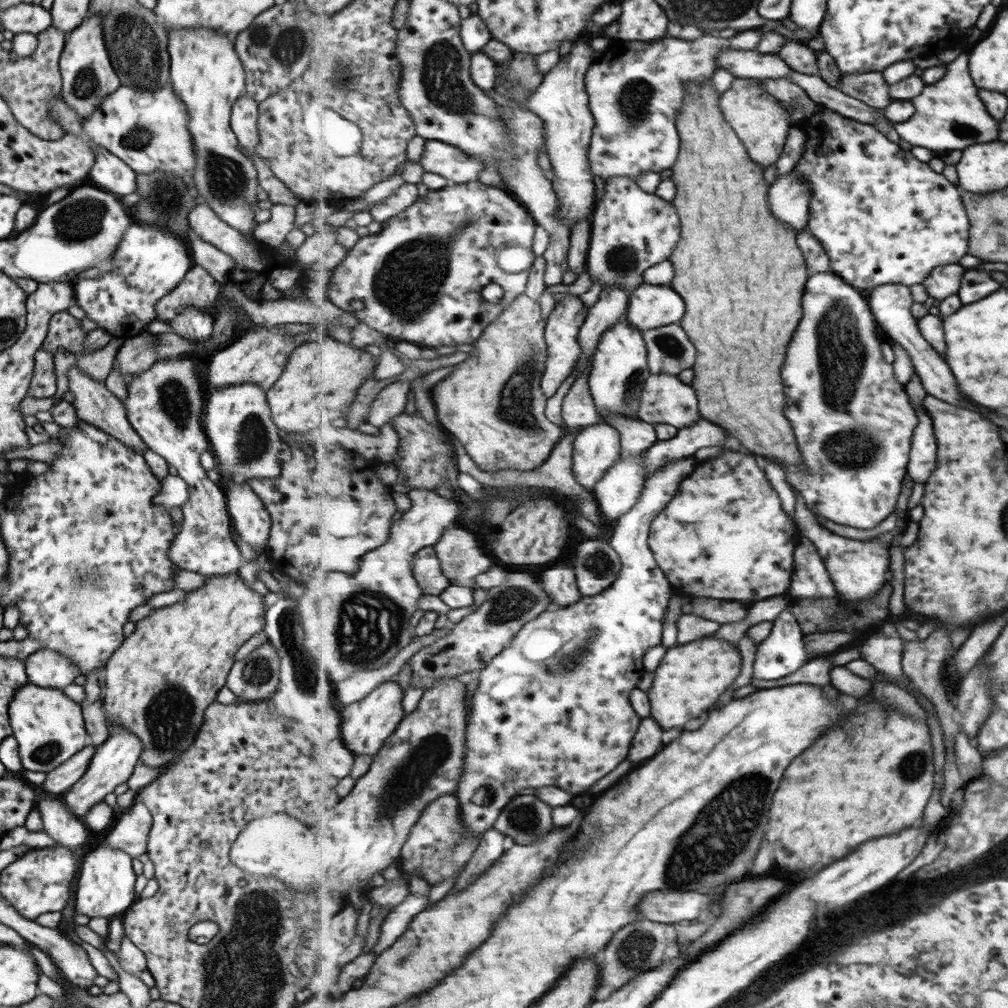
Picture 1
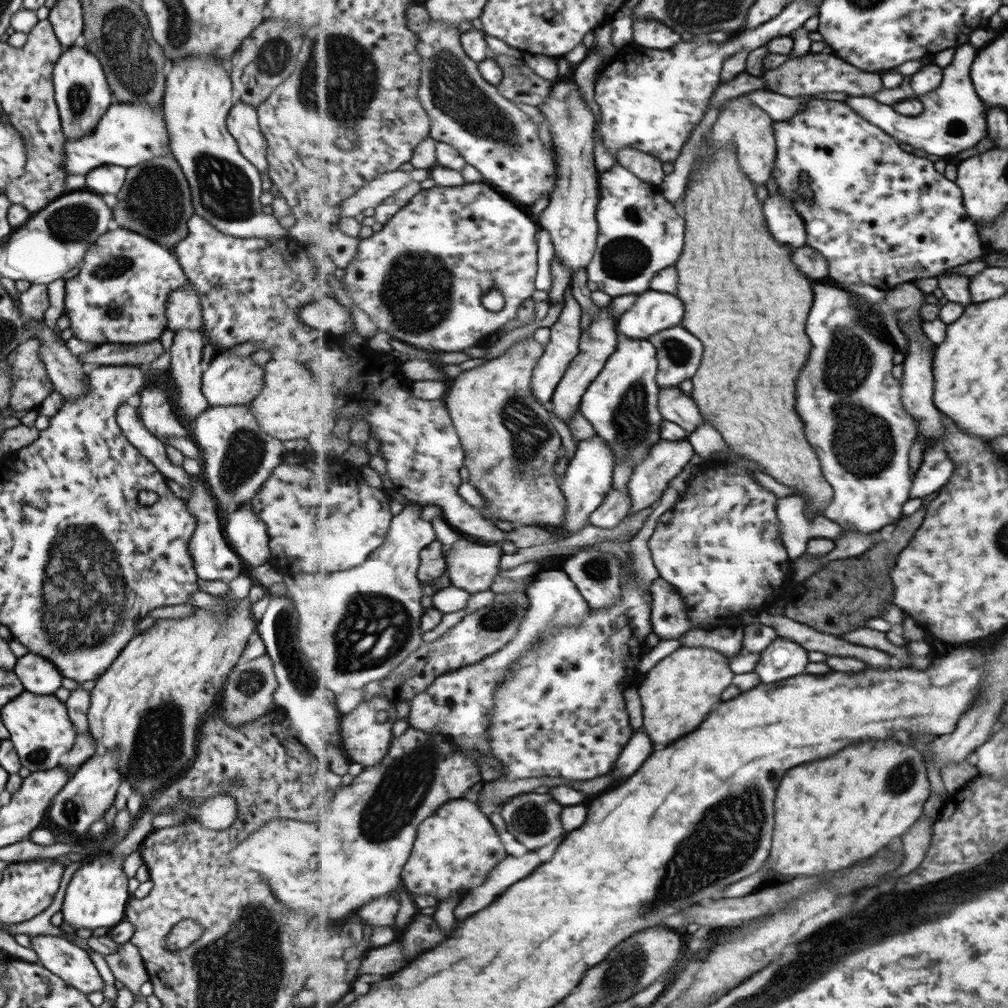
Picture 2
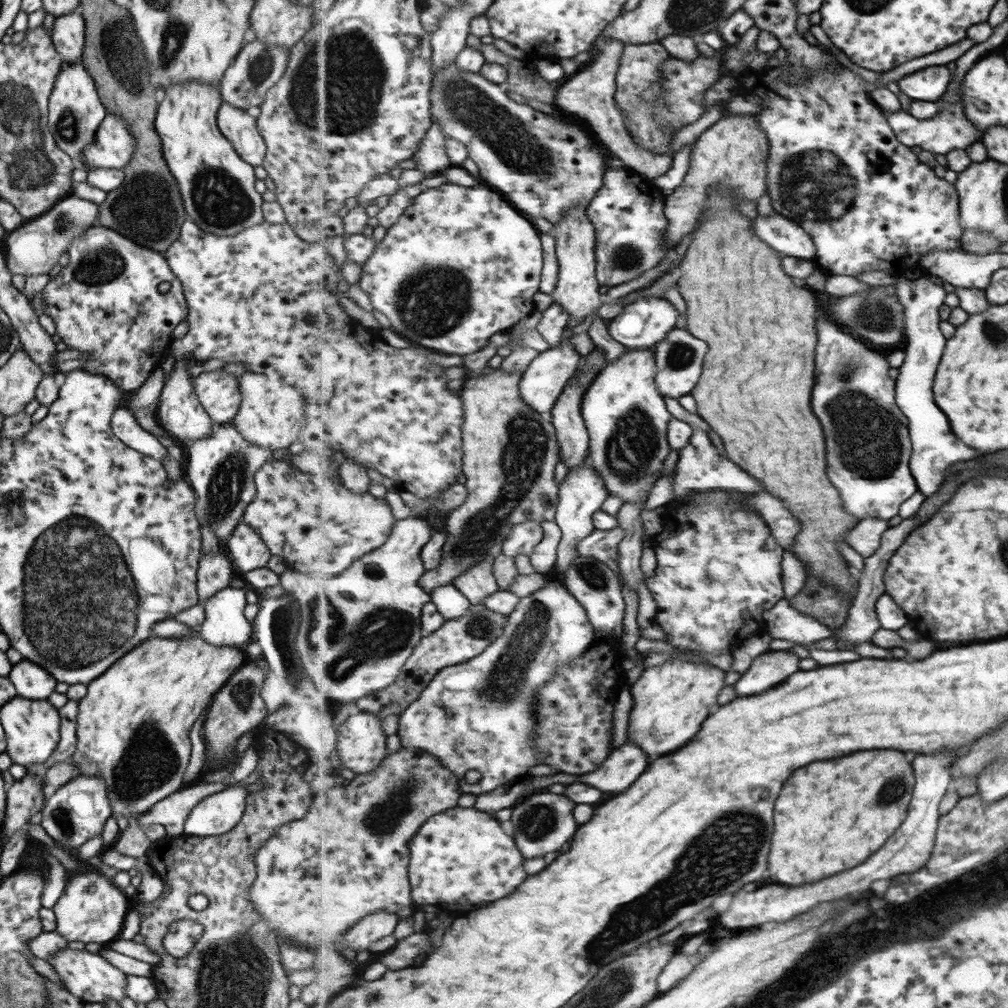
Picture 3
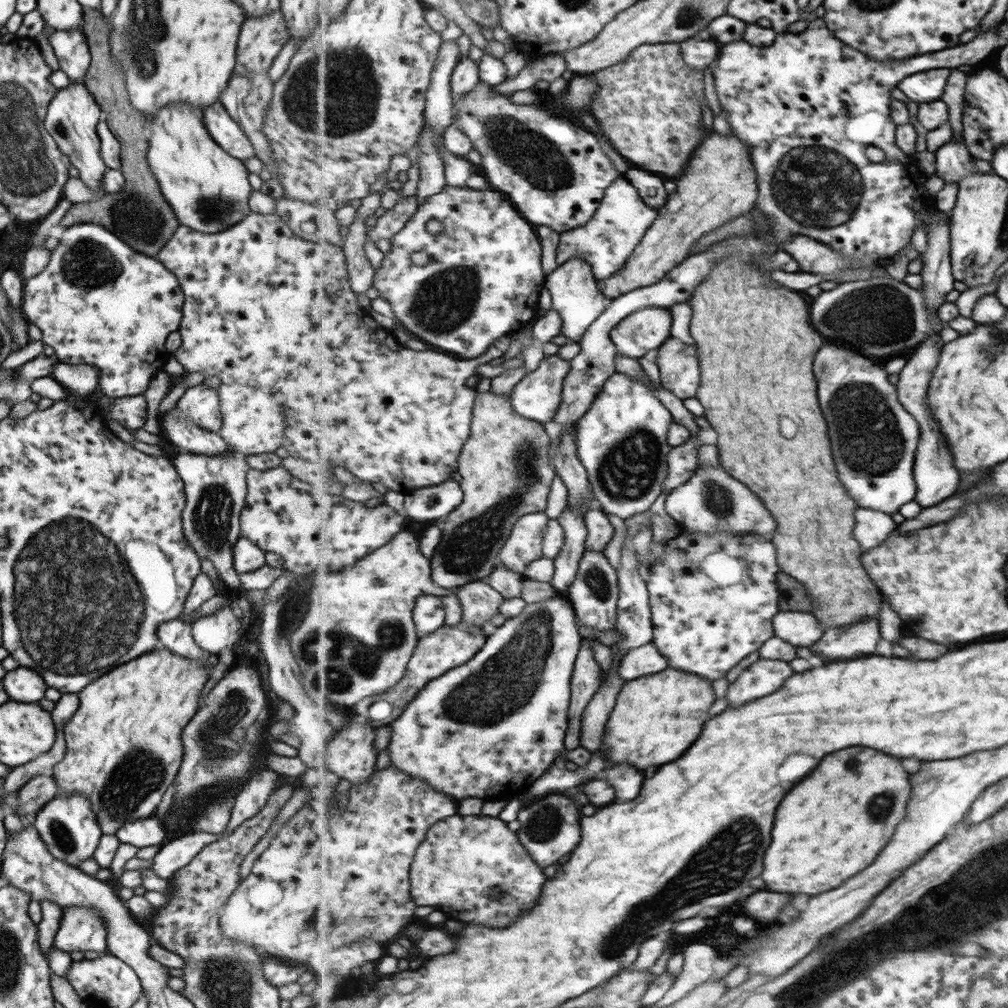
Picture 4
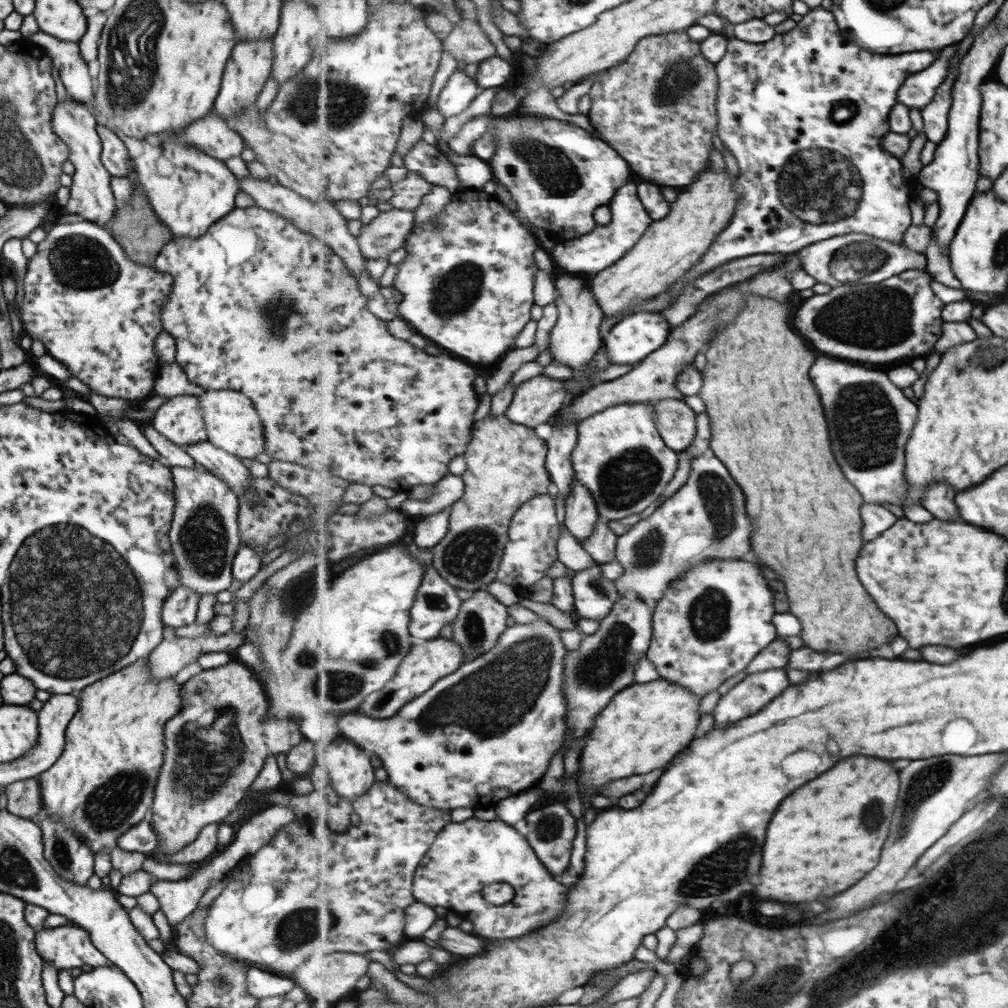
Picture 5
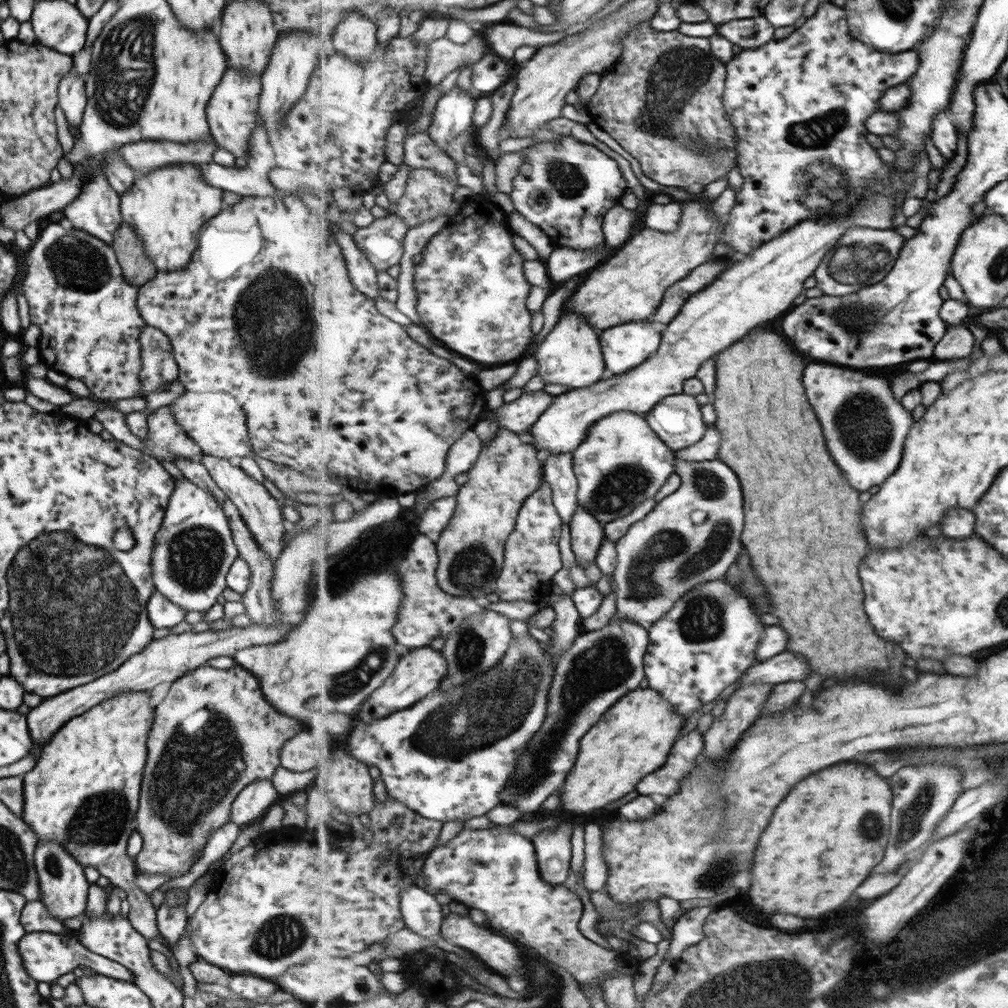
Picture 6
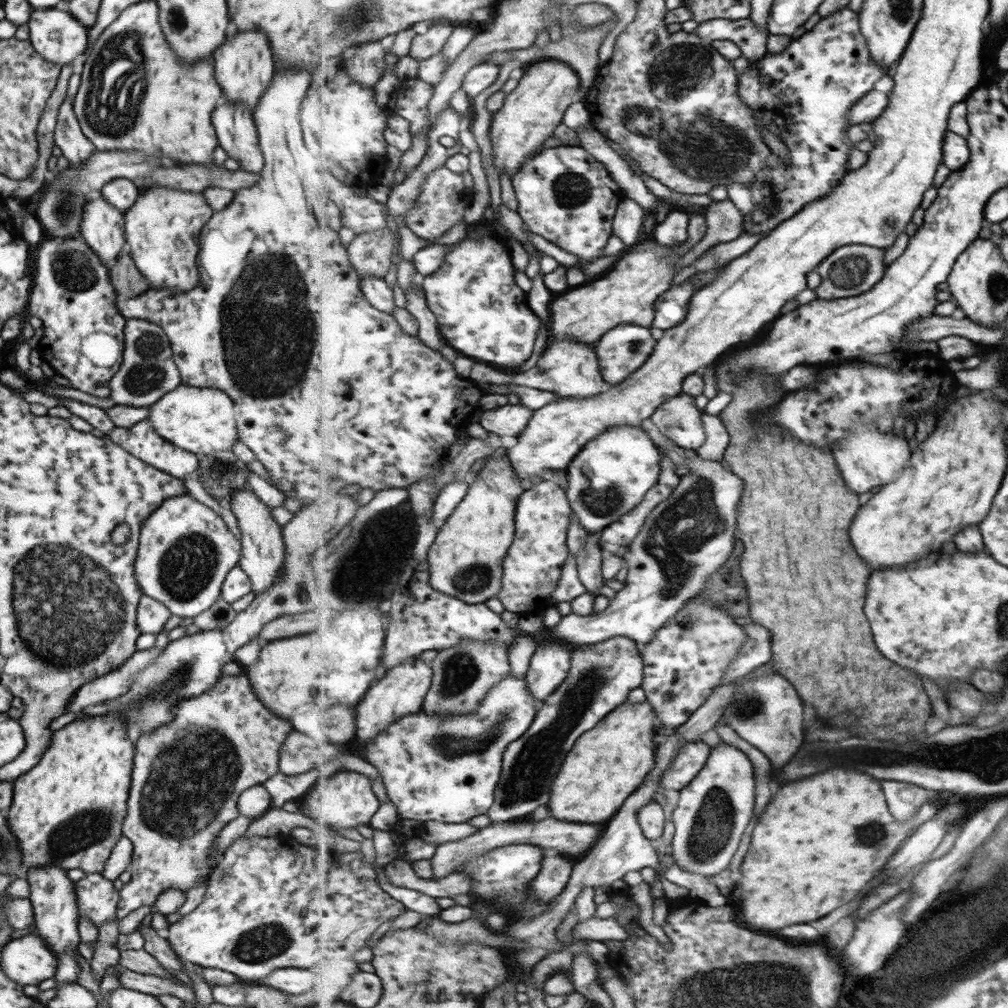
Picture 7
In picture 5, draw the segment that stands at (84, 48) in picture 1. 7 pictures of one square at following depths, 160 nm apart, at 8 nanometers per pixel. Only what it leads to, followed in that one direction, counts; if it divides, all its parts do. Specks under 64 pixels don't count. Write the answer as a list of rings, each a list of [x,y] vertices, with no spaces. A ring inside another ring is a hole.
[[[65,100],[57,103],[52,110],[51,129],[68,148],[68,161],[74,168],[69,186],[69,200],[64,211],[73,219],[93,221],[107,227],[108,220],[113,217],[115,200],[109,186],[110,174],[100,161],[100,138],[96,134],[95,119],[84,104]]]

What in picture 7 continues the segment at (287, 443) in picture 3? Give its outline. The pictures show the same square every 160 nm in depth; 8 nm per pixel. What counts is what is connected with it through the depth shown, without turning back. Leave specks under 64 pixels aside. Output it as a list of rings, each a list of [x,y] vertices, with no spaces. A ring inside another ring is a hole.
[[[177,386],[149,406],[146,418],[162,439],[195,454],[232,450],[238,440],[232,400],[220,390]]]

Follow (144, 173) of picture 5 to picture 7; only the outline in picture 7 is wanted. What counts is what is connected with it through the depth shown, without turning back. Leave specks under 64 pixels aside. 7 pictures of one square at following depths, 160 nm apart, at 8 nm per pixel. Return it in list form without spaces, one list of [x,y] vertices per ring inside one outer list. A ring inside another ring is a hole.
[[[147,188],[138,192],[137,200],[122,213],[125,249],[145,278],[148,288],[185,292],[197,286],[196,256],[200,228],[213,213],[201,193],[173,188]],[[177,239],[183,247],[177,248]]]

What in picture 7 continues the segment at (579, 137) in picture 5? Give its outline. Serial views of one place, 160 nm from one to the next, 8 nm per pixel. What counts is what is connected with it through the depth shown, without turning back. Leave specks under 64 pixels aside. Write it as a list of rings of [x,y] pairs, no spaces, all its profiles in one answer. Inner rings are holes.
[[[580,146],[550,147],[535,155],[511,178],[511,182],[518,200],[517,212],[529,230],[578,256],[579,268],[601,258],[601,252],[609,242],[607,238],[611,238],[614,216],[619,208],[619,183],[611,178],[604,162],[599,162],[591,152]]]

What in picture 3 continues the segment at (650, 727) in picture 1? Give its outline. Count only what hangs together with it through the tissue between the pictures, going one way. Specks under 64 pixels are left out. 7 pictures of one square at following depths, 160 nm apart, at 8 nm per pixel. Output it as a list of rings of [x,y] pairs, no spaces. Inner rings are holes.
[[[636,742],[615,748],[617,752],[605,762],[605,768],[581,776],[581,782],[587,782],[603,792],[625,792],[649,766],[649,756]]]

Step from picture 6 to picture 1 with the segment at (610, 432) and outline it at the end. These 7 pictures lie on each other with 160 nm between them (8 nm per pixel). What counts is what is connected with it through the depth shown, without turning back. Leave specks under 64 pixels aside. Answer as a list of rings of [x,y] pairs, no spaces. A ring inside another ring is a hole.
[[[627,317],[621,318],[615,326],[603,332],[598,351],[592,358],[589,384],[600,415],[604,419],[610,414],[641,419],[643,385],[651,374],[643,332],[629,323]]]

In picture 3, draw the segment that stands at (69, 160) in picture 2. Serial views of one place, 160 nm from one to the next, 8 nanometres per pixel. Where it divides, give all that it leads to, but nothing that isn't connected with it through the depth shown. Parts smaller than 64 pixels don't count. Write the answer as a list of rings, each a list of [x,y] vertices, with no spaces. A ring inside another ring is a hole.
[[[106,114],[95,132],[93,142],[82,148],[86,168],[123,169],[132,157],[136,140],[129,134],[125,120]]]

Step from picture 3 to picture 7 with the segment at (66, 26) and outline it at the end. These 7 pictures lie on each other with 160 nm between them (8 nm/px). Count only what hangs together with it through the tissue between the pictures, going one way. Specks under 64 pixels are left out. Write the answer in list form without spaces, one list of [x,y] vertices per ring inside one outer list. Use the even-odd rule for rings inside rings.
[[[65,98],[58,108],[59,113],[53,130],[53,140],[54,145],[61,151],[61,157],[68,160],[68,167],[76,167],[78,164],[84,163],[95,152],[96,148],[81,133],[79,124],[77,124],[77,120],[73,116],[71,100],[72,98]]]

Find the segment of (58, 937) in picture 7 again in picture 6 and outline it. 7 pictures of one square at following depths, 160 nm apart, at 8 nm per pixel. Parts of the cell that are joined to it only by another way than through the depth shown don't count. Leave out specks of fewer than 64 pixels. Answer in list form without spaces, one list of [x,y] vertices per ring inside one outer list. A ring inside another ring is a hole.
[[[41,841],[36,843],[33,853],[35,872],[38,878],[38,887],[41,893],[41,901],[48,913],[51,913],[60,922],[66,918],[78,917],[86,907],[86,896],[89,883],[84,875],[84,867],[55,841]]]

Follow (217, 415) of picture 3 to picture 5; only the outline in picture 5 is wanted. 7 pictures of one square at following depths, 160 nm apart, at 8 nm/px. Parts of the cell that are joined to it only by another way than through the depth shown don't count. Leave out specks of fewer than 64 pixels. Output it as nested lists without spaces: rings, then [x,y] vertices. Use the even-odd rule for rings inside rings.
[[[195,395],[167,399],[154,411],[150,426],[169,442],[182,448],[206,440],[205,423]]]

